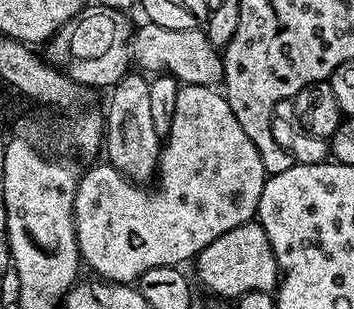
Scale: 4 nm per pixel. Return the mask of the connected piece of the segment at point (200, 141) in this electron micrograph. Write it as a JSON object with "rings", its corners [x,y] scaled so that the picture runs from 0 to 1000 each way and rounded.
{"rings":[[[523,272],[500,304],[500,356],[489,356],[489,395],[477,434],[458,456],[441,608],[404,605],[336,560],[314,528],[288,524],[226,566],[212,644],[212,754],[223,799],[223,838],[260,867],[271,896],[319,919],[379,922],[410,874],[444,861],[517,861],[548,845],[602,770],[624,770],[658,731],[723,709],[737,615],[757,563],[726,498],[726,472],[703,460],[681,395],[647,343],[638,307],[605,282]]]}

